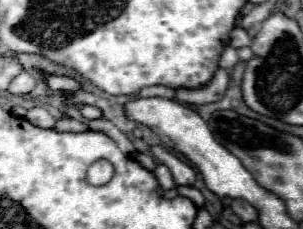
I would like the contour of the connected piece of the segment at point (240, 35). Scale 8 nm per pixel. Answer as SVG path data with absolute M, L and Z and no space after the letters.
M237 26L233 30L233 36L231 36L231 46L239 48L239 46L247 46L247 44L251 44L251 38L249 38L247 30L243 26Z

